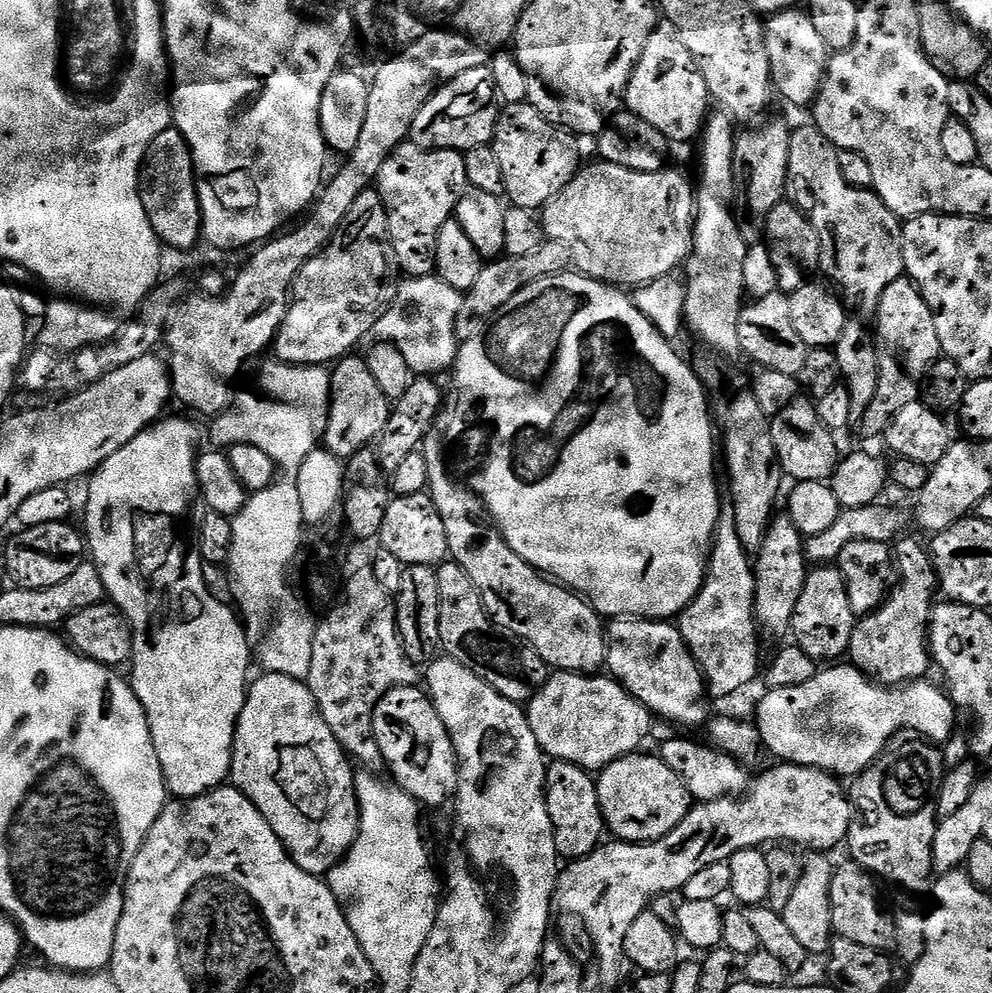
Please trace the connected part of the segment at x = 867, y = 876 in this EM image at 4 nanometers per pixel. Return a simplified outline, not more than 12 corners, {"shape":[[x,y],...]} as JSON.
{"shape":[[871,872],[832,873],[832,931],[879,952],[896,947],[896,922]]}

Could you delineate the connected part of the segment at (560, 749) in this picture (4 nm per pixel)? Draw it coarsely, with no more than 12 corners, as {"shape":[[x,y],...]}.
{"shape":[[604,674],[549,675],[526,705],[545,757],[602,770],[653,713]]}

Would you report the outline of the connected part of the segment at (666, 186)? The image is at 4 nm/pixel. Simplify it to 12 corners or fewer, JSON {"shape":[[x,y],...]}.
{"shape":[[595,162],[542,209],[583,275],[635,290],[692,250],[694,184]]}

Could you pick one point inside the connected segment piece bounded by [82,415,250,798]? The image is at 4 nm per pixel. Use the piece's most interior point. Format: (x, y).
(143, 514)

